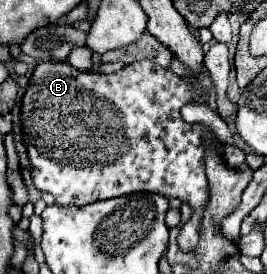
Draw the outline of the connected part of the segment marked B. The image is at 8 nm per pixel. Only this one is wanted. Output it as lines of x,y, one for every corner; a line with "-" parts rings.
141,60
141,62
133,62
129,66
125,66
123,70
119,70
117,74
99,74
99,72
81,72
75,70
71,64
67,62
39,62
33,68
33,74
29,78
29,86
23,94
23,104
21,104
21,132
23,132
23,144
27,146
27,156
29,156
29,170
31,170
31,180
33,186
39,192
49,192
55,196
57,204
67,206
67,204
75,204
75,206
85,206
97,200
107,200
107,198
115,198
115,196
125,196
131,192
157,192
157,194
165,194
167,198
181,198
183,202
191,204
193,218
183,226
177,242
181,246
183,252
191,252
197,246
199,240
199,222
201,222
201,212
209,200
209,188
207,188
207,178
205,178
205,148
203,144
203,136
207,136
209,132
205,130
203,124
189,124
181,118
179,110
183,104
187,104
189,100
199,100
203,96
203,90
197,88
189,78
177,76
173,74
169,68
157,66
151,60

